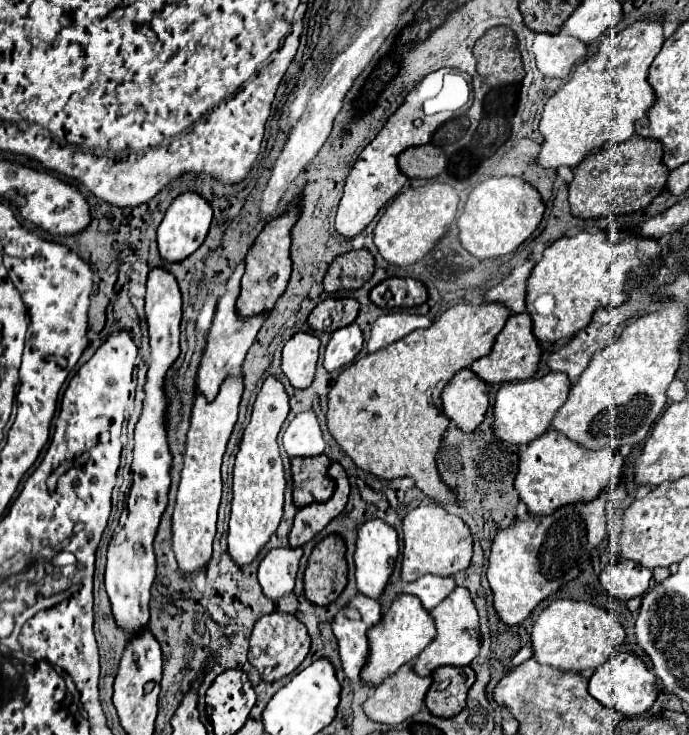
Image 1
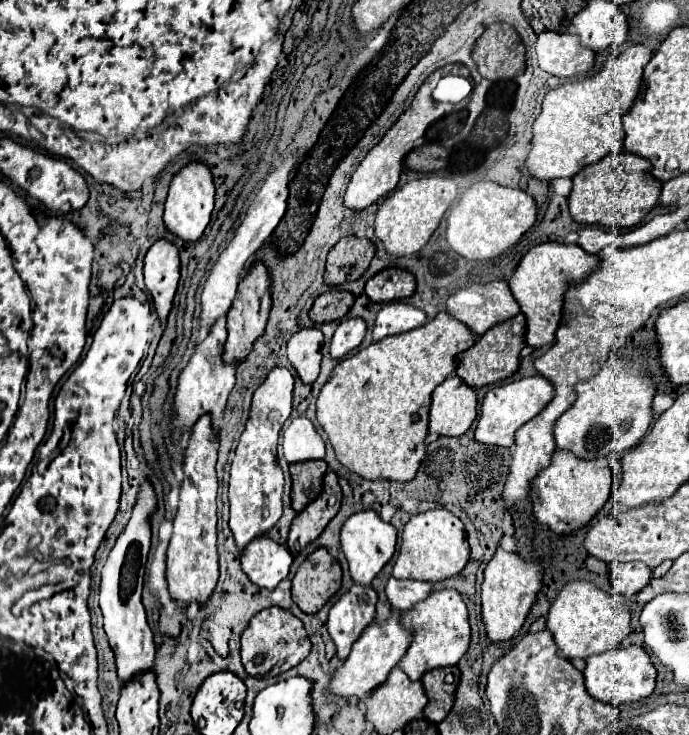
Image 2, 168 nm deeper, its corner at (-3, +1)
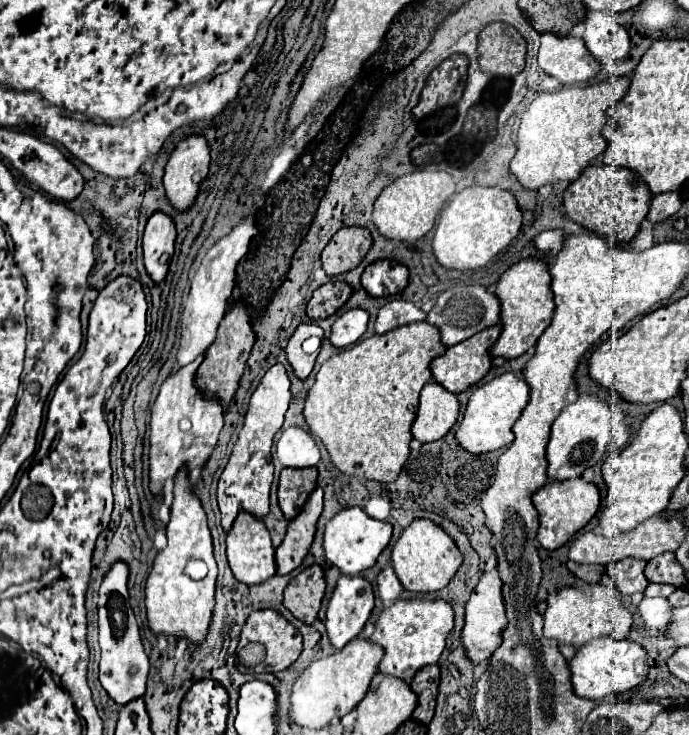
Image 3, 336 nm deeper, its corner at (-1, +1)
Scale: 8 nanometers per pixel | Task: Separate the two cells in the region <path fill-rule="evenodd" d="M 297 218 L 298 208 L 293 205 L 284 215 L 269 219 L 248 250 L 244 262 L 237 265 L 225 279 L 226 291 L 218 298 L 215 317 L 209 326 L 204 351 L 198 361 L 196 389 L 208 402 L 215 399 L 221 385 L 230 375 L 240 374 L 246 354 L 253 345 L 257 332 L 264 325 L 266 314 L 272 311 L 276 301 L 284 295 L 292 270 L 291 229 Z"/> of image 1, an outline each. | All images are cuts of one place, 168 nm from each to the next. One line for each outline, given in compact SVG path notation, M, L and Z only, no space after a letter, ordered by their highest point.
M297 205L277 218L269 219L259 237L254 241L244 258L244 274L240 283L240 294L236 302L239 316L242 318L254 315L268 314L272 311L276 301L287 287L291 276L292 261L290 259L291 229L298 218Z
M244 262L237 265L233 273L225 279L226 291L222 297L218 298L215 317L213 317L212 325L209 326L210 330L206 337L204 351L198 361L196 389L198 390L197 393L203 395L208 402L215 399L221 385L230 375L240 374L246 354L253 345L257 332L260 331L265 322L266 314L254 315L249 318L242 318L238 314L236 302L241 291L240 283L243 274Z

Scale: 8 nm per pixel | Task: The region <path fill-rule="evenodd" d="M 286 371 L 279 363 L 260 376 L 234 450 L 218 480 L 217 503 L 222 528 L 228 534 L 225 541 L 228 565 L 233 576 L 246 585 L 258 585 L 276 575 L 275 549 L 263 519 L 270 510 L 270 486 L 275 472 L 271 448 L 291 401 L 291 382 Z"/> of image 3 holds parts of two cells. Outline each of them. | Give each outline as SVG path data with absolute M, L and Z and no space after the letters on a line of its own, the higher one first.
M279 363L260 376L257 388L253 389L234 450L218 480L217 503L222 518L221 525L226 532L230 531L236 515L242 510L257 516L258 519L264 519L270 510L270 486L275 472L271 448L274 436L283 427L284 414L291 401L291 382L286 371L284 365Z
M244 510L236 515L236 520L226 536L226 556L233 576L246 585L258 585L261 582L275 577L276 563L274 560L275 549L268 528L263 519L258 519Z

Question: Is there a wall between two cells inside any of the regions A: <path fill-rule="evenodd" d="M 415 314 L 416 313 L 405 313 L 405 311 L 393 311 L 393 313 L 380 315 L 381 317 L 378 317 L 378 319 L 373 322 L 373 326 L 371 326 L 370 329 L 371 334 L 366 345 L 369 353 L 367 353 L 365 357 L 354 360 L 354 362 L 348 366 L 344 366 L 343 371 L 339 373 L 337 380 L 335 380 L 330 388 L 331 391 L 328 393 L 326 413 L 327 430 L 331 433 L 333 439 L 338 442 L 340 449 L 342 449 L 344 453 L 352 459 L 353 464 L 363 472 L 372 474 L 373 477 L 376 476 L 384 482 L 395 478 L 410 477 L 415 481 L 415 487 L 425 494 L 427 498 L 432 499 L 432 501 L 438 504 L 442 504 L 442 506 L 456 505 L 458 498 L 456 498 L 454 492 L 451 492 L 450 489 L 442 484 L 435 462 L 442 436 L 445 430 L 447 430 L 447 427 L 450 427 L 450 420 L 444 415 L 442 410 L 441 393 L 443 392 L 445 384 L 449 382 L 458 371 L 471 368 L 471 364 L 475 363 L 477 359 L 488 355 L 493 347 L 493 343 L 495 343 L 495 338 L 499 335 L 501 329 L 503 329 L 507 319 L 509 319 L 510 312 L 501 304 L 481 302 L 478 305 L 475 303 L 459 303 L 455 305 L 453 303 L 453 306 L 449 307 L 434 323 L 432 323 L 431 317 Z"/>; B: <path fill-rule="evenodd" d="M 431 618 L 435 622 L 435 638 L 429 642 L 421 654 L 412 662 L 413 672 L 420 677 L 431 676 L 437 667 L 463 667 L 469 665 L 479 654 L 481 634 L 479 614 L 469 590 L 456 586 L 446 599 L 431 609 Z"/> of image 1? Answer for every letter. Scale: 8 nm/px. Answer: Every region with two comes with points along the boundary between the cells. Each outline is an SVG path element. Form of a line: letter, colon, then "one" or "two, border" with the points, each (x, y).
A: two, border (431, 324), (426, 327), (416, 328), (378, 351), (369, 353)
B: one

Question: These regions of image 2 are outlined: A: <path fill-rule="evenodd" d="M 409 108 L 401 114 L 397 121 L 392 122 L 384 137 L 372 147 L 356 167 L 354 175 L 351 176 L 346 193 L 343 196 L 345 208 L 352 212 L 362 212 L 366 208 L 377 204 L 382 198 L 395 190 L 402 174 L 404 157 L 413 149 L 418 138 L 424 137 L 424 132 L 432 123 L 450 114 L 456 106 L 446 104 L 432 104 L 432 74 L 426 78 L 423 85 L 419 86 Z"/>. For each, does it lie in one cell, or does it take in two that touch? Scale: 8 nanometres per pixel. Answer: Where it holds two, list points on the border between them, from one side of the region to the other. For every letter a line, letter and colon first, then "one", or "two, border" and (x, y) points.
A: one

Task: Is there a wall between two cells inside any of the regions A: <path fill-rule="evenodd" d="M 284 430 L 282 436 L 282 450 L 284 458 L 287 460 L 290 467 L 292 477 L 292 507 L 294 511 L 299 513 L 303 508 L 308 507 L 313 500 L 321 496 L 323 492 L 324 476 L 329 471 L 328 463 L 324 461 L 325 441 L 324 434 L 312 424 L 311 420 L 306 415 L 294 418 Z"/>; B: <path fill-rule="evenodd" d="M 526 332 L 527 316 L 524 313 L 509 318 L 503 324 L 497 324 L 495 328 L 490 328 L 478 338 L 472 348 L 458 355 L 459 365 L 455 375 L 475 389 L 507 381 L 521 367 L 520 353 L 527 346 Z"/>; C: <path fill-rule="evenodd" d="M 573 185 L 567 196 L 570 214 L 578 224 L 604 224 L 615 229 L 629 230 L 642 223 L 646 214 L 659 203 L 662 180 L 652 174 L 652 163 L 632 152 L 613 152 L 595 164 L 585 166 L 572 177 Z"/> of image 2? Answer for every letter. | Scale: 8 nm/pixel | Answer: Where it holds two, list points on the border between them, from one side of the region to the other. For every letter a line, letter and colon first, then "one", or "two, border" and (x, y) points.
A: two, border (322, 459), (306, 461), (290, 463)
B: one
C: one

